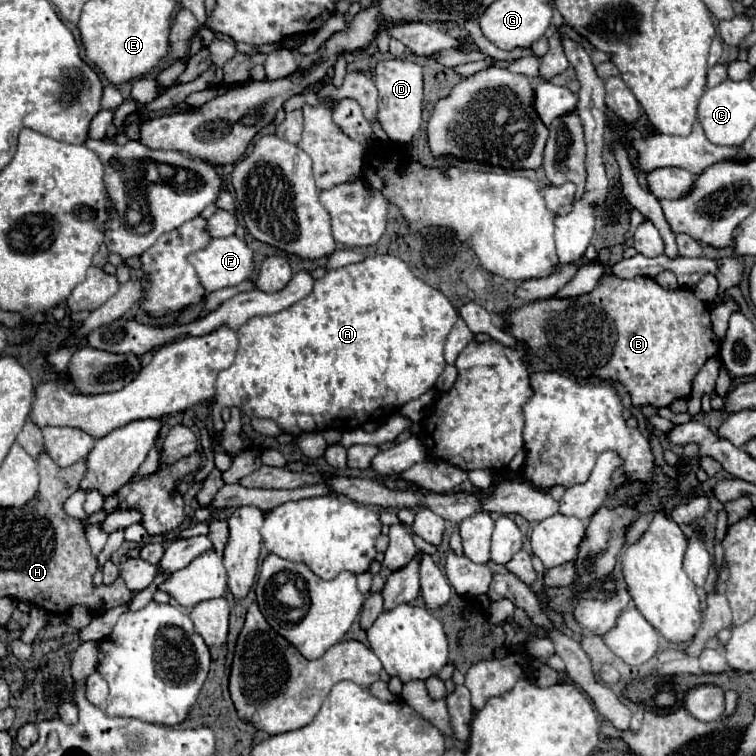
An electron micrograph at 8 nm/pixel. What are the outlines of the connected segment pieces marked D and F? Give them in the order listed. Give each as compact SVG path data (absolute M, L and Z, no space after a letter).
M389 59L375 67L375 85L379 89L379 123L387 137L401 147L409 147L421 129L423 113L423 71L413 61Z
M237 235L213 239L203 251L189 257L205 293L239 285L255 275L255 253Z

